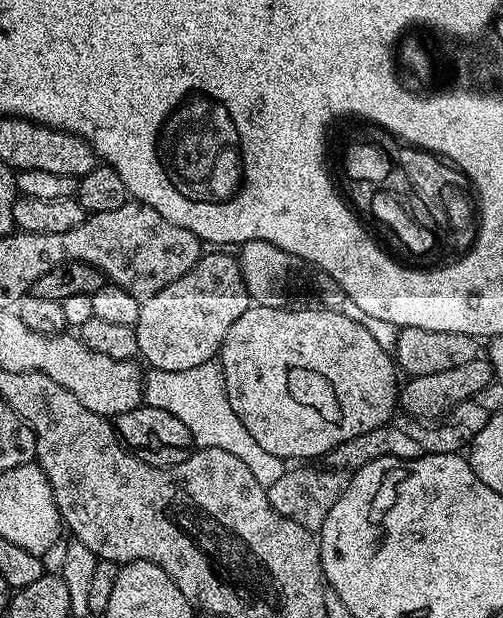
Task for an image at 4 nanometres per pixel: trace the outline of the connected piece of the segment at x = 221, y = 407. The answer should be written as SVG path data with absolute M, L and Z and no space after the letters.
M216 359L206 361L206 365L197 365L195 369L178 369L177 371L152 369L143 376L143 381L143 402L154 409L174 413L174 417L178 417L178 421L182 421L182 425L186 425L186 429L190 429L192 442L197 448L226 449L226 453L238 457L238 461L242 461L246 465L246 469L250 469L250 473L254 473L258 485L262 485L265 489L274 485L274 481L278 481L278 477L282 477L282 473L286 470L285 460L274 457L274 453L266 453L266 449L262 449L262 445L258 445L258 441L254 441L254 437L250 437L246 425L242 425L242 421L238 421L238 413L234 413L234 409L230 405L230 397L226 393L224 370L221 369Z

